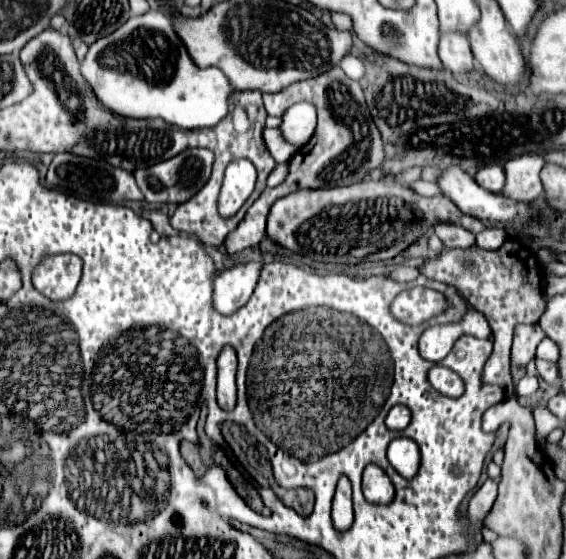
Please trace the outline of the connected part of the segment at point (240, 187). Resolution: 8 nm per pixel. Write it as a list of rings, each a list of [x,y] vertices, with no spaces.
[[[232,160],[224,172],[222,190],[218,196],[218,212],[222,218],[234,216],[256,184],[256,168],[250,160]]]

